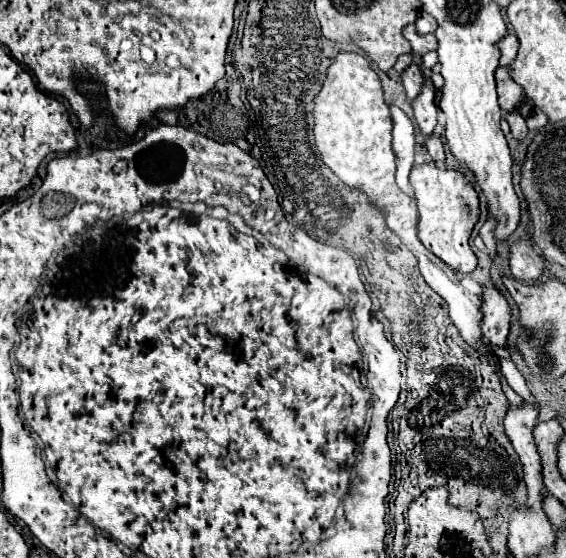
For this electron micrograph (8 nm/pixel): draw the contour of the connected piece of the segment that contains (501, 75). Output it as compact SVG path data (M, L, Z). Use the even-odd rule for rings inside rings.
M500 67L496 71L496 85L502 111L516 111L516 107L526 99L524 89L510 77L510 67Z

